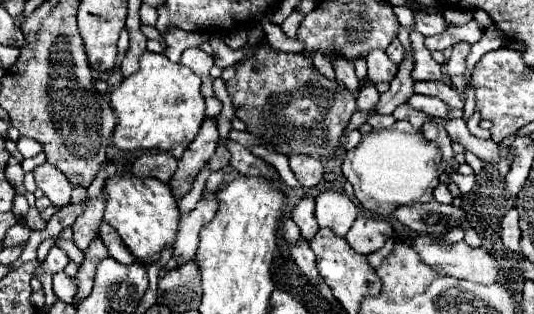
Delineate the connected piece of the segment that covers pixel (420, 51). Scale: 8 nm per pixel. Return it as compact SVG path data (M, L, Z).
M411 32L411 46L413 46L413 72L411 78L417 80L441 80L443 72L441 66L431 58L431 52L423 44L425 36L419 32Z

